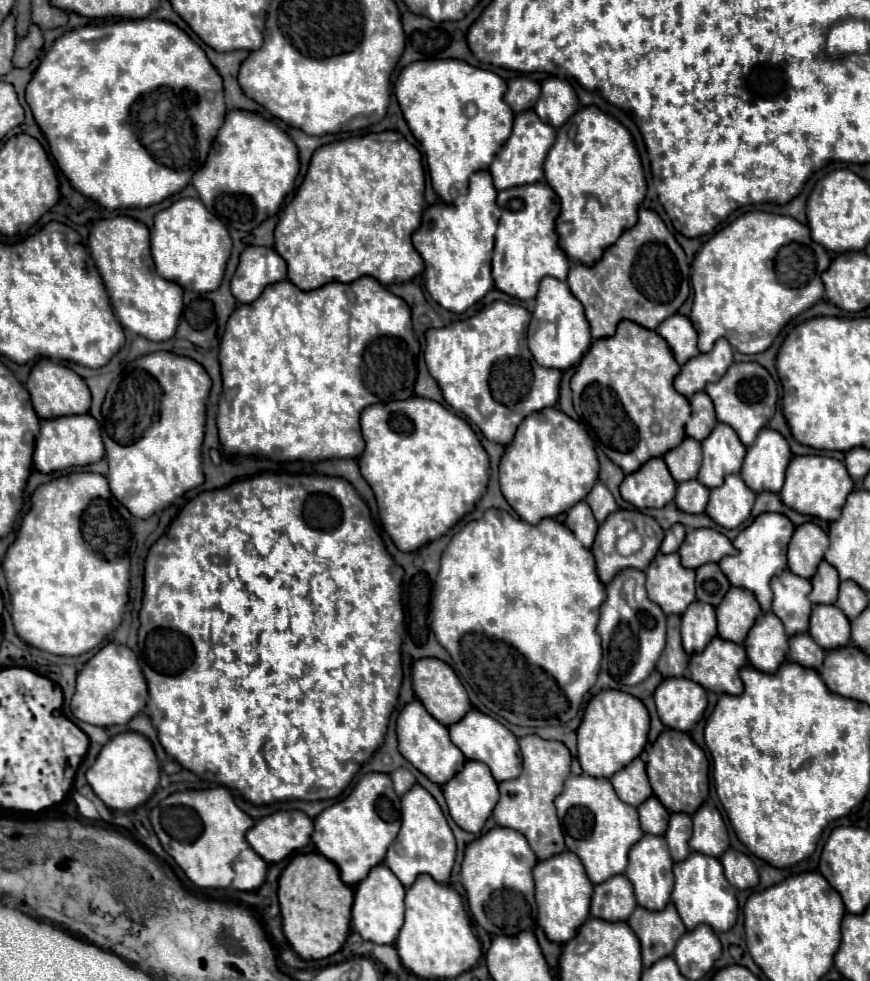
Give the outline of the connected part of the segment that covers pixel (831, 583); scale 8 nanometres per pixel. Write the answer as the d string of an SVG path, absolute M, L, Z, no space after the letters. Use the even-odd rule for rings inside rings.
M822 560L822 564L818 566L818 572L812 578L810 602L812 604L834 604L838 598L838 586L840 586L840 578L838 578L836 568L832 568L830 564L826 564L826 560Z

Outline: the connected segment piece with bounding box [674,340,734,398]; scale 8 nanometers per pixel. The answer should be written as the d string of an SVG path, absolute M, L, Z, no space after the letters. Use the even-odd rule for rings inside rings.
M718 340L712 352L698 354L694 360L688 360L682 366L680 374L674 380L674 388L682 396L690 398L692 394L704 390L708 382L718 382L734 362L732 354L732 346L726 340Z

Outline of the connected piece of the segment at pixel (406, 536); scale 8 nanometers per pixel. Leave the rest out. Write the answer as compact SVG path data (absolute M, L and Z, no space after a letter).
M420 396L388 404L372 404L362 412L360 424L366 440L366 450L358 458L360 472L376 496L382 526L398 550L414 552L444 536L464 514L474 510L476 502L486 492L488 454L470 424L446 406Z

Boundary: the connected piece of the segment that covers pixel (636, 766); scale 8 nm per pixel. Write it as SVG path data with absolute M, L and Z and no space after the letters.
M632 760L622 772L616 772L610 778L618 798L630 806L640 806L644 800L648 800L652 796L652 788L646 776L646 766L644 762Z

